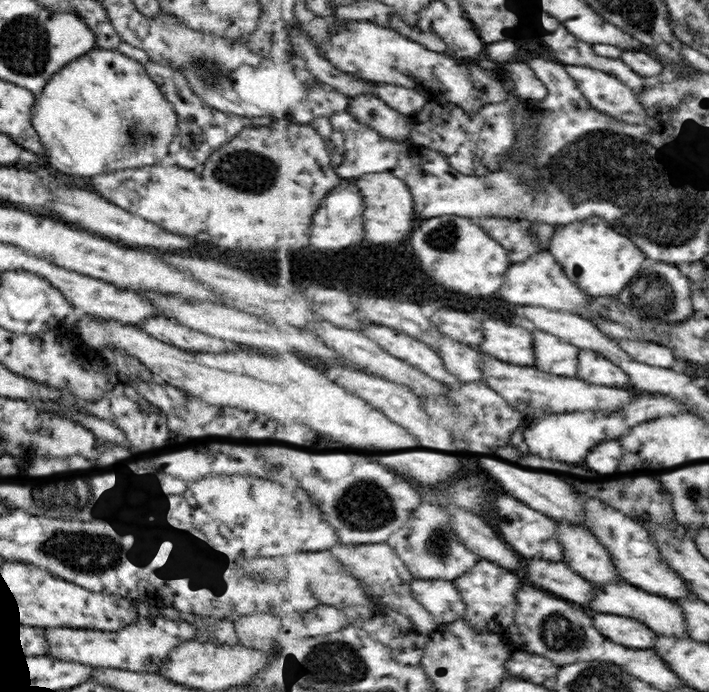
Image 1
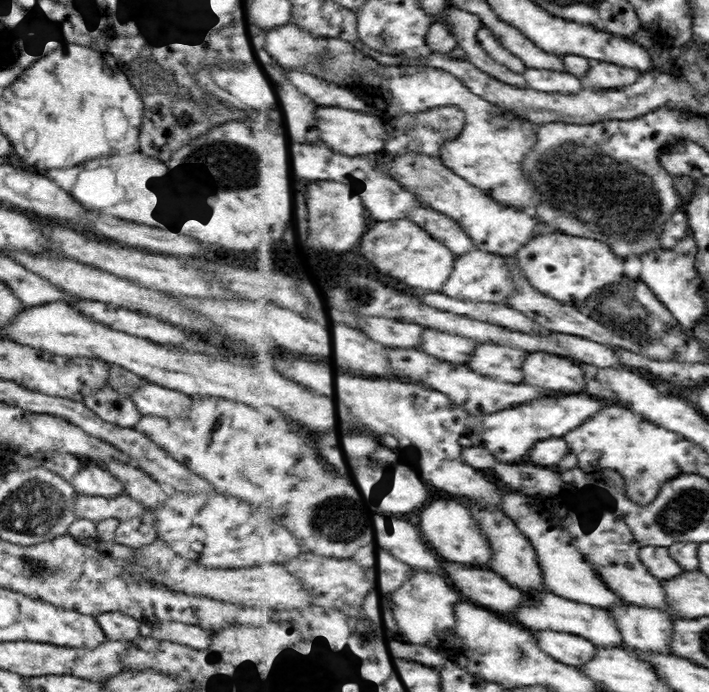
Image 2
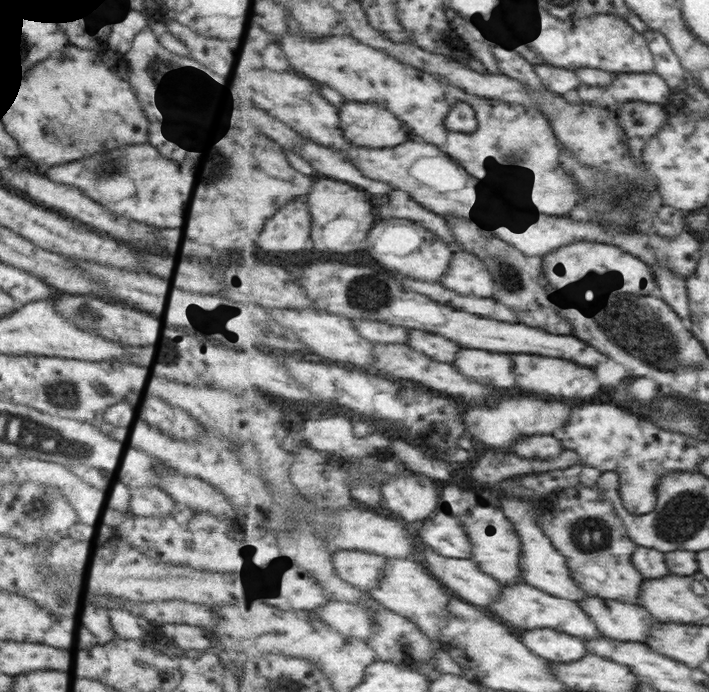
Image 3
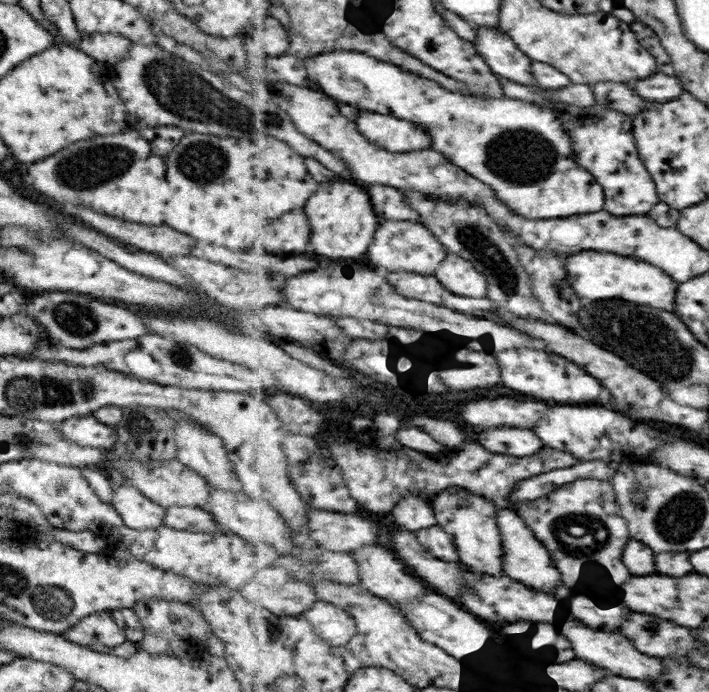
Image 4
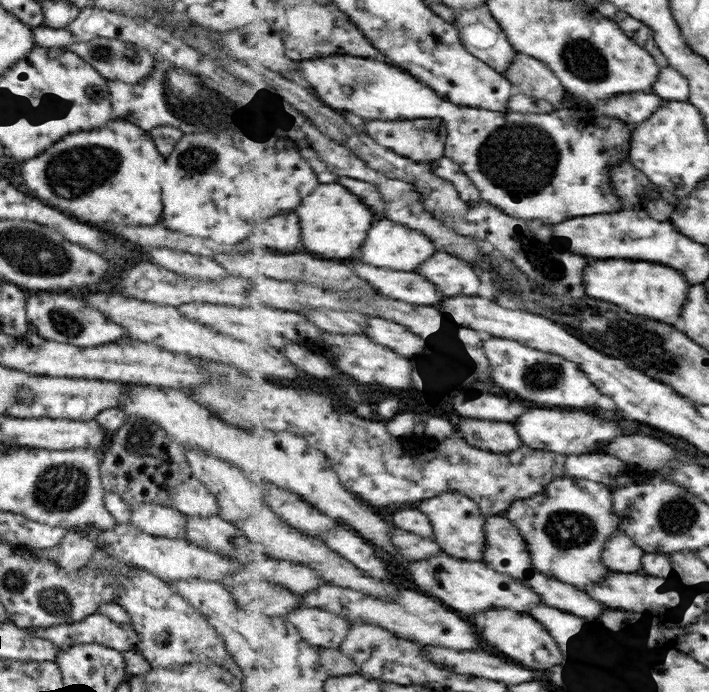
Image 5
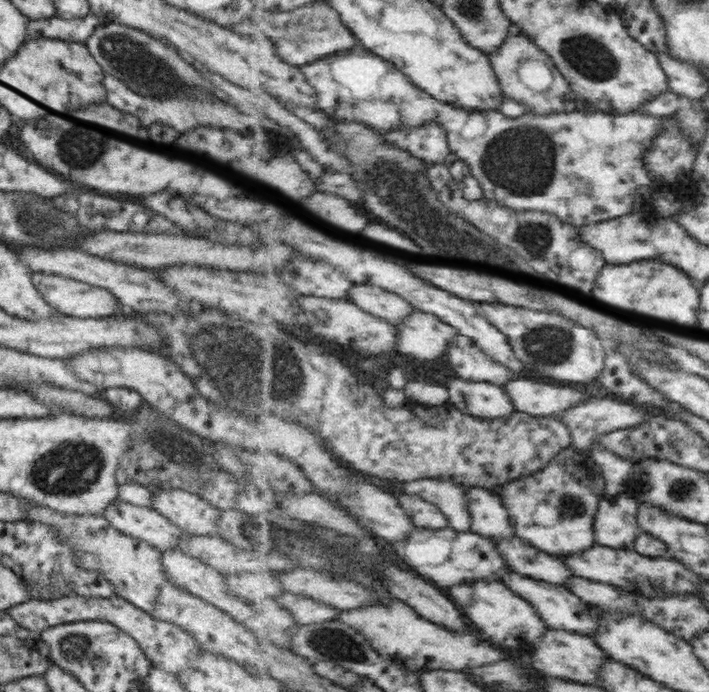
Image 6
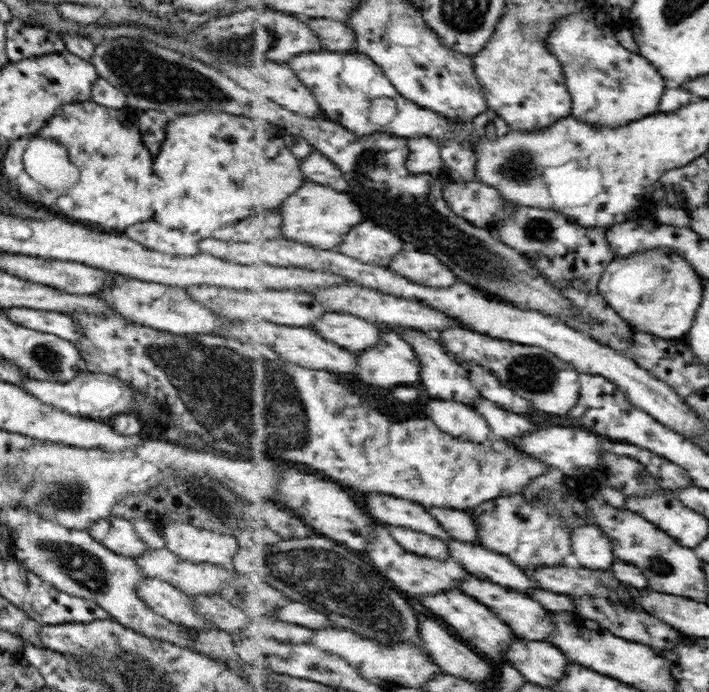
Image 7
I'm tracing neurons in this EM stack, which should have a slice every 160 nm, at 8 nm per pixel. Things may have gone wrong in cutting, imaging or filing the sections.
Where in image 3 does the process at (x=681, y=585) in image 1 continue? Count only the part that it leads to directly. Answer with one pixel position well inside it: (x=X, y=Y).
(x=544, y=566)

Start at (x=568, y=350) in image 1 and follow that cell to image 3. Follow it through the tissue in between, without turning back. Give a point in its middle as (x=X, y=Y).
(x=494, y=368)

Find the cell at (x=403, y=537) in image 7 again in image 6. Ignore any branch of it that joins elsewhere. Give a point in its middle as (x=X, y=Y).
(x=425, y=515)

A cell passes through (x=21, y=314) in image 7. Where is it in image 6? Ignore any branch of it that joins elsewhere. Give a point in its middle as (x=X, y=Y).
(x=81, y=301)

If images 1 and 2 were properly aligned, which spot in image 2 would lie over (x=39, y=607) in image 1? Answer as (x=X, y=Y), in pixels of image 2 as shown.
(x=6, y=620)

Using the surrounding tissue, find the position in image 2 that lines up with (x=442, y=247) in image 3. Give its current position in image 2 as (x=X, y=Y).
(x=433, y=248)

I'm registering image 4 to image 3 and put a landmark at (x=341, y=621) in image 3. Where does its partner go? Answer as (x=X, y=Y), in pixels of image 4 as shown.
(x=346, y=622)

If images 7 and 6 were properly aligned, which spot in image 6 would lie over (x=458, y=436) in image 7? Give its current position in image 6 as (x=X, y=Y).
(x=467, y=408)

